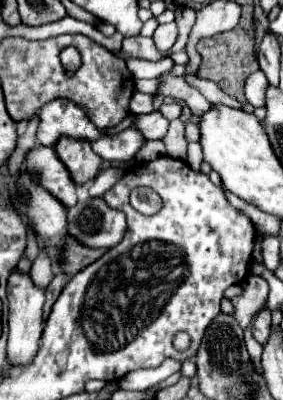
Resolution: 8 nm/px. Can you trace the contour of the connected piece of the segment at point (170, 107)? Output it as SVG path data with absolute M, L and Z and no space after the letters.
M175 101L164 102L160 108L162 115L172 121L176 118L179 118L182 113L182 107L179 106Z

